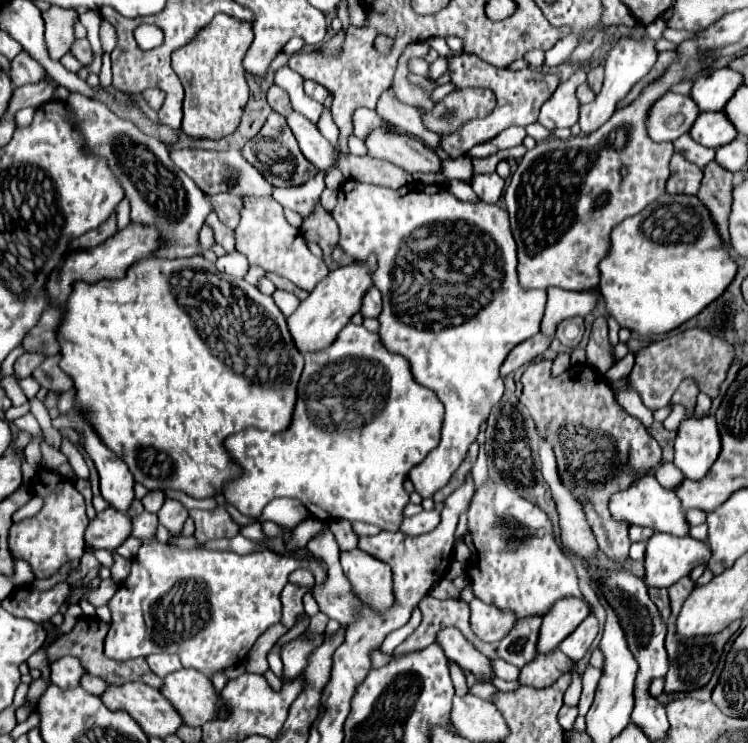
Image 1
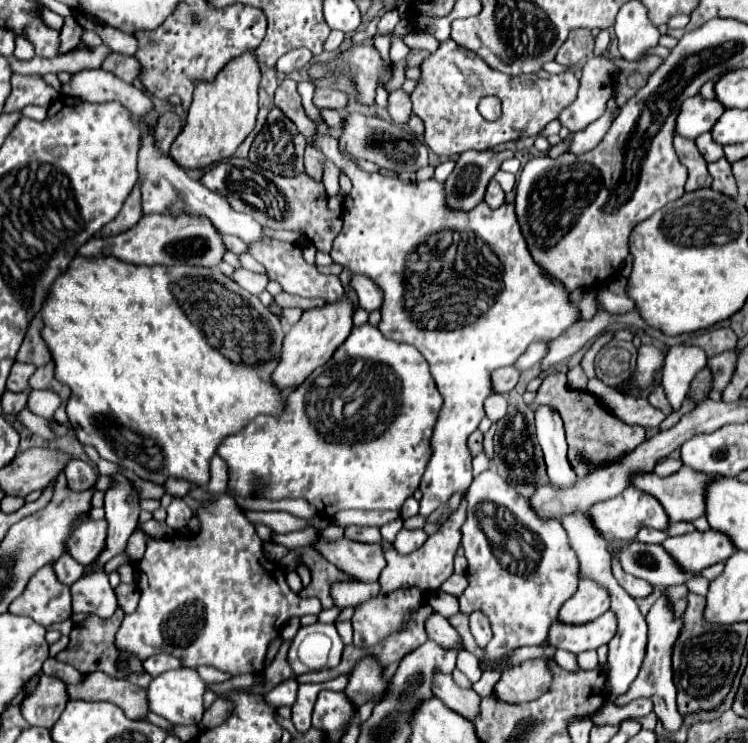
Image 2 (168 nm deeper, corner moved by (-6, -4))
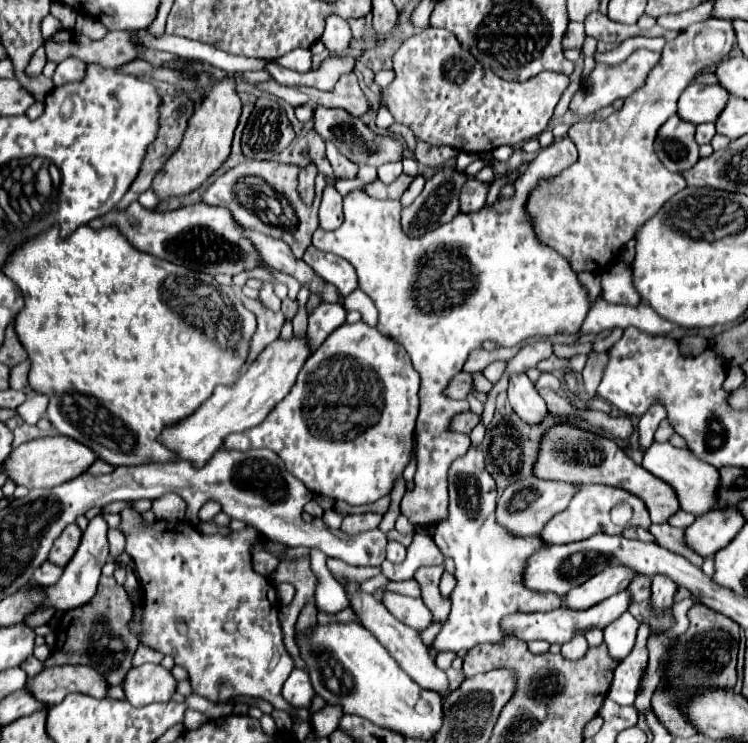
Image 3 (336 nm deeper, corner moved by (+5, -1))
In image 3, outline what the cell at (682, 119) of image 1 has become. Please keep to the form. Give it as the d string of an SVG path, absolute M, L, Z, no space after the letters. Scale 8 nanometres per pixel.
M691 83L679 97L677 115L681 115L681 119L691 121L695 125L717 121L727 101L729 101L729 93L721 85Z

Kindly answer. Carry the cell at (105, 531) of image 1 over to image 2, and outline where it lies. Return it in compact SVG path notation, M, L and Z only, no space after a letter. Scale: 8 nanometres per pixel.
M88 520L82 522L68 540L68 552L70 556L88 566L96 562L96 558L104 552L108 538L108 522L106 520Z

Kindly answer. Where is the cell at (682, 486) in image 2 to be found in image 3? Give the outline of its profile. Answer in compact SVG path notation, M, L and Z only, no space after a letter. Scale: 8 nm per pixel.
M567 421L551 425L543 435L533 465L533 475L537 479L553 479L565 483L601 483L625 489L647 505L653 523L667 523L667 519L679 509L673 489L667 483L661 483L661 479L657 479L655 475L649 475L649 471L645 471L641 465L633 463L613 439L583 431Z

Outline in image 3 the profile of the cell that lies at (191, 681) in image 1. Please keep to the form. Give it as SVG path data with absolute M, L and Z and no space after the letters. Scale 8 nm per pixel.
M145 663L141 667L131 667L123 679L125 699L133 707L145 707L155 701L169 701L175 693L175 679L169 669Z

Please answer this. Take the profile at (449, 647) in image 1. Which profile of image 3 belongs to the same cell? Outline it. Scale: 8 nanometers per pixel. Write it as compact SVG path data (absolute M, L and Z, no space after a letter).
M383 593L381 603L405 625L413 627L415 631L423 631L429 627L431 623L431 611L423 605L421 599L413 599L413 597L405 597L405 595L397 595L397 593Z

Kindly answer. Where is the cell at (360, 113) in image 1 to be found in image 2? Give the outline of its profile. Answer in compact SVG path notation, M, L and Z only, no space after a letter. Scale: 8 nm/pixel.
M322 110L322 118L330 128L342 128L344 126L344 116L338 110Z

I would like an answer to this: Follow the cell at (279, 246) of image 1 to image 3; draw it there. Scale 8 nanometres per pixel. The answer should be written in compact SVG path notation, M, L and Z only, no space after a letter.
M321 303L313 315L309 315L309 329L307 329L307 347L309 353L315 353L325 337L345 323L345 309L341 305L325 305Z

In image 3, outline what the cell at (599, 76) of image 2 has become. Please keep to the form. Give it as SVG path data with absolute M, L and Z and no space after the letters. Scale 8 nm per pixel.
M637 49L619 65L613 65L613 67L611 65L601 65L601 63L595 65L593 73L587 79L587 87L575 93L569 109L573 109L575 115L587 117L587 115L595 113L597 109L611 105L615 99L625 99L627 95L637 91L641 85L645 85L645 79L649 75L649 71L659 63L659 59L661 59L661 53L655 53L655 51L649 51L649 49Z

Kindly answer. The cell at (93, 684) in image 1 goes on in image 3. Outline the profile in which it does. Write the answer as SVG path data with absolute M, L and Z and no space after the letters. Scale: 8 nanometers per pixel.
M29 657L29 659L25 659L19 667L27 673L27 677L33 677L33 675L37 675L37 673L43 669L43 663L41 663L39 659L35 659L35 657Z

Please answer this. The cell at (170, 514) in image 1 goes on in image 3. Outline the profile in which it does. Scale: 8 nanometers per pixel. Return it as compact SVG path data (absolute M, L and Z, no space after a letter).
M167 493L159 499L153 501L153 513L157 519L165 519L165 521L183 521L185 519L185 509L187 503L183 501L181 495L175 493Z

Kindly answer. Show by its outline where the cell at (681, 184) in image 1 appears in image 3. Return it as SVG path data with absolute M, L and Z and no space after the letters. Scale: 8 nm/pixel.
M673 115L667 119L655 137L655 153L669 171L693 167L699 159L699 145L695 143L695 125Z

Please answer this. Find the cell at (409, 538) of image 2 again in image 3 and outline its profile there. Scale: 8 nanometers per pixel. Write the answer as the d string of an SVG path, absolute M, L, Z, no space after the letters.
M389 541L387 545L387 561L391 563L401 563L405 559L405 547L397 541Z

